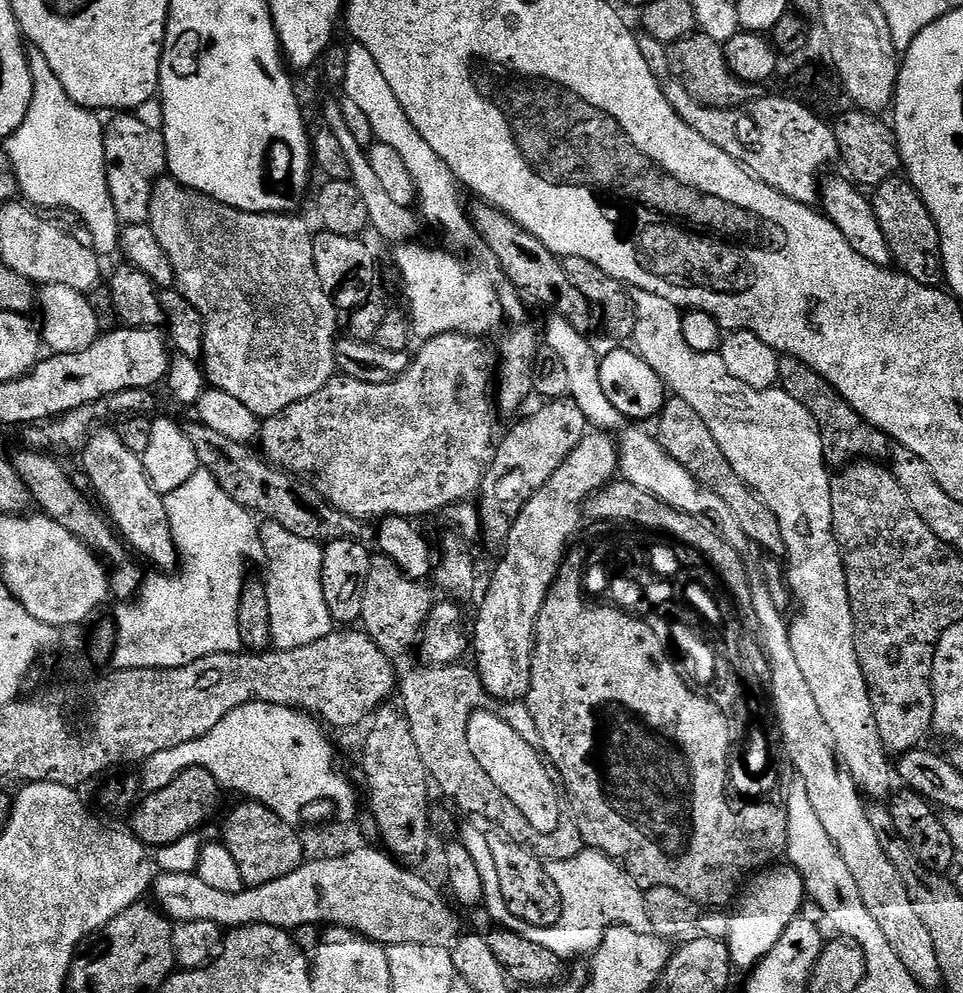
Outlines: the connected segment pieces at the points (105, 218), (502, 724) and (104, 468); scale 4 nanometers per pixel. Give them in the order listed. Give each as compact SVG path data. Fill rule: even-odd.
M38 51L31 53L30 71L32 91L28 108L24 119L11 129L12 137L6 145L16 187L21 193L24 191L23 199L33 205L61 204L69 208L74 215L84 219L92 235L91 247L97 253L115 253L120 243L121 225L108 197L102 120L96 117L99 115L93 109L73 102Z
M492 710L473 712L468 720L468 737L470 750L474 750L474 758L478 758L482 770L486 770L486 774L494 778L494 786L498 786L498 790L502 790L502 794L506 794L506 798L510 798L510 802L522 810L526 822L530 822L530 826L534 826L536 832L541 834L555 833L560 822L562 796L558 788L556 793L552 785L553 777L545 757L533 744L523 740L518 730L505 722L503 715Z
M99 428L82 445L84 472L96 491L95 499L101 500L99 503L111 520L112 527L120 533L124 543L141 561L149 560L156 570L173 569L178 557L164 506L164 496L153 486L152 479L146 474L141 453L137 449L135 452L114 429Z

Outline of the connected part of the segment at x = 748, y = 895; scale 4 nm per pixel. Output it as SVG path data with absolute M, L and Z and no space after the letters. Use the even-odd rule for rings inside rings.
M791 866L776 867L769 867L755 877L757 880L744 892L744 909L737 916L733 915L729 922L726 943L737 969L748 970L759 964L761 957L772 948L789 921L801 911L805 901L804 880L799 872Z

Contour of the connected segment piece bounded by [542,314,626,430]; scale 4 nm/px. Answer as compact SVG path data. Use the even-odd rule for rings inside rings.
M551 315L542 334L546 336L546 342L550 349L553 350L553 357L560 370L566 374L568 383L567 395L582 410L582 414L588 419L589 425L596 430L613 430L620 423L625 423L626 417L617 410L614 402L606 398L606 390L602 390L602 381L598 378L600 369L600 356L598 352L592 349L592 344L588 341L589 337L583 332L574 330L566 318Z

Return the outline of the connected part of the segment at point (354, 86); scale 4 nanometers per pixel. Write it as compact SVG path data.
M355 42L349 43L349 45L347 45L345 54L343 95L348 96L350 102L355 102L362 110L362 114L366 114L366 118L370 118L373 137L379 143L394 146L394 150L398 150L402 162L406 162L406 170L410 170L410 178L414 178L416 183L419 215L425 221L428 219L432 224L445 224L450 231L458 231L460 224L467 225L470 220L466 204L464 208L463 202L460 201L461 185L446 166L446 162L442 162L442 158L438 154L434 154L434 150L430 150L430 146L422 138L422 134L418 134L418 130L414 130L410 118L406 118L402 106L398 106L398 98L394 98L394 90L390 90L382 70L378 70L378 62L374 62L370 50L366 50L366 46Z

